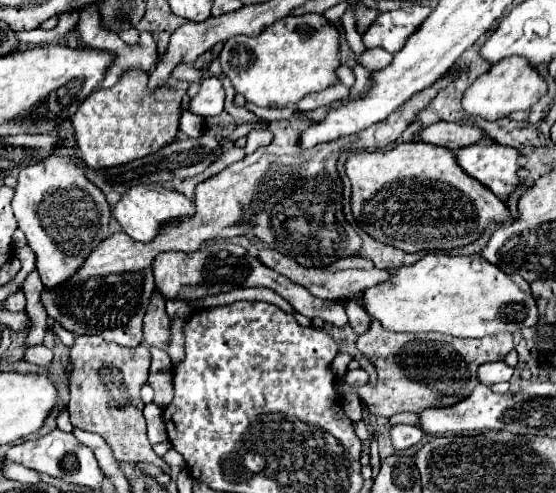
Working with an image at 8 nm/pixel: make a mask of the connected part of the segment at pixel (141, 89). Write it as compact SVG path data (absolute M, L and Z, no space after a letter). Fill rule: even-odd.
M129 69L127 73L121 75L119 83L115 83L109 89L95 89L77 109L77 113L73 115L71 123L73 123L73 133L75 133L75 141L77 147L81 151L83 161L91 167L91 169L101 169L101 167L115 167L115 165L123 165L135 159L141 159L149 153L159 151L161 147L165 147L167 143L171 143L179 131L179 115L181 115L181 99L185 95L185 91L181 89L155 89L155 93L149 93L147 89L147 81L149 75L143 69Z

